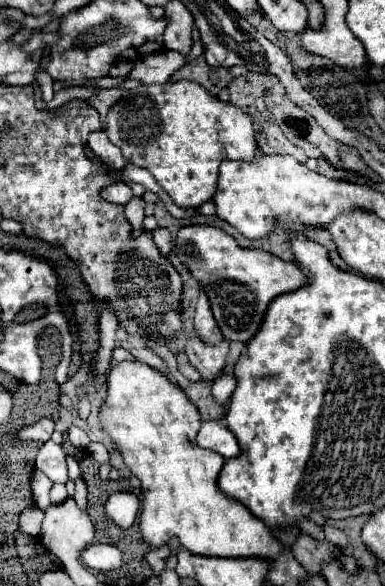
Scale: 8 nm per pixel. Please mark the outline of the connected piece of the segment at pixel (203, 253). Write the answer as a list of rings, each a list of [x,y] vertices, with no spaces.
[[[180,228],[174,252],[206,290],[214,318],[226,340],[250,342],[258,332],[270,302],[284,292],[294,292],[302,288],[302,284],[308,284],[308,276],[296,264],[284,262],[264,250],[240,248],[232,236],[216,228]]]

